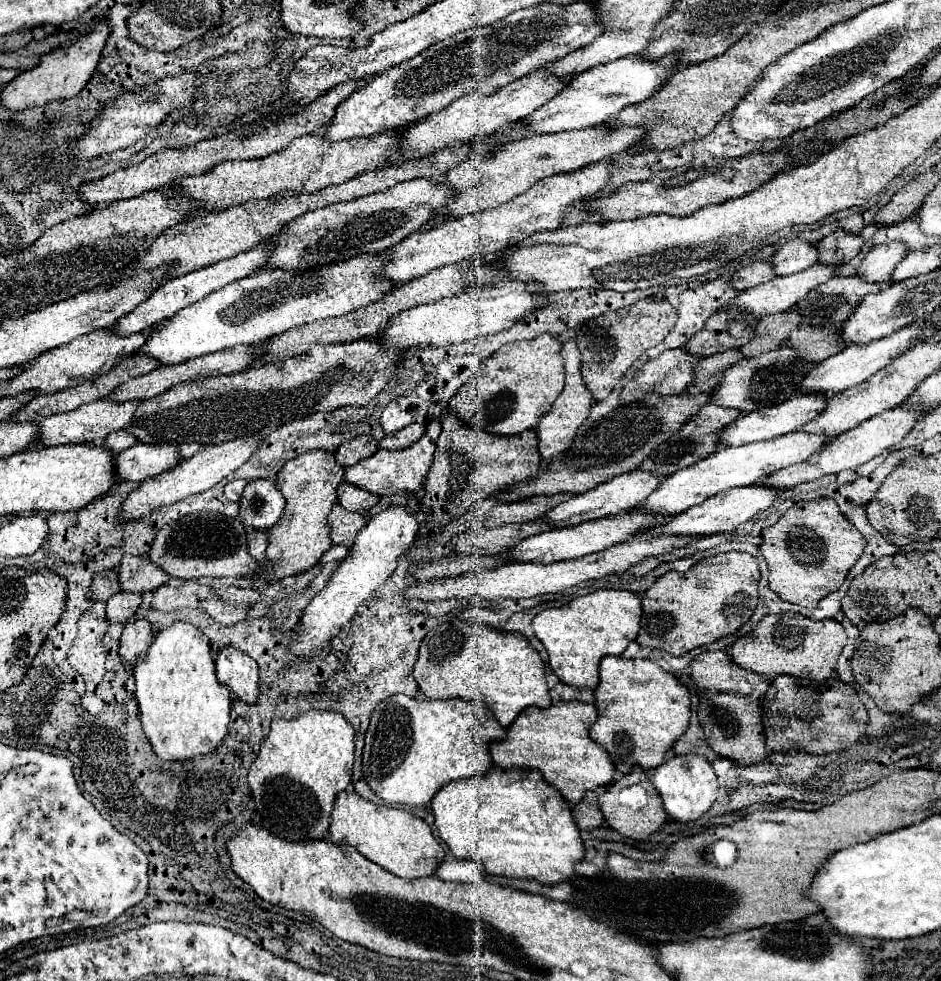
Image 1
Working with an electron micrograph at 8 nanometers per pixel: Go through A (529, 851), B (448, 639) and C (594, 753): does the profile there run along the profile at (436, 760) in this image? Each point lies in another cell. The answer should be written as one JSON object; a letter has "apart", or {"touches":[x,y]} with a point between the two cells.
{"A":{"touches":[459,778]},"B":{"touches":[475,702]},"C":{"touches":[491,742]}}

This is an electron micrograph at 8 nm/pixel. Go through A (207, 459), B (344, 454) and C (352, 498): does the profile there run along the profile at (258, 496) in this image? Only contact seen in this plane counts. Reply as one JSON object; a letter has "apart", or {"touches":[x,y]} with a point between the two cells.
{"A":"apart","B":"apart","C":"apart"}

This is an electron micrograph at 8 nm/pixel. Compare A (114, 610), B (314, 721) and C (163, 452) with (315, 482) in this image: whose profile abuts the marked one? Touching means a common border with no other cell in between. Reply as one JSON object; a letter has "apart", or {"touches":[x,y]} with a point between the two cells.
{"A":"apart","B":"apart","C":"apart"}

